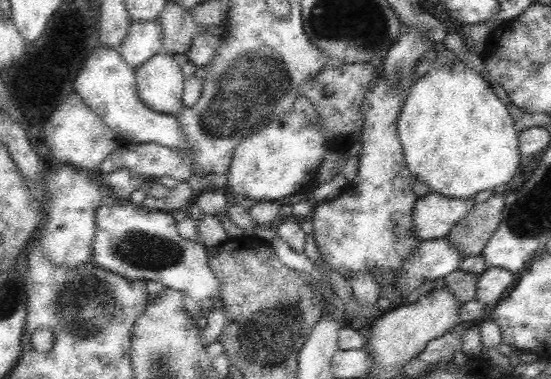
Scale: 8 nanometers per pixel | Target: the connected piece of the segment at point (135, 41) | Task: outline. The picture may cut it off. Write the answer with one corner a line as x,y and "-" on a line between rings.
158,20
133,21
122,44
118,48
122,58
132,67
139,67
155,54
164,51
162,46
162,27

